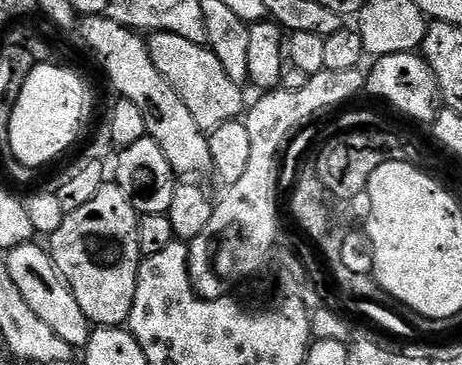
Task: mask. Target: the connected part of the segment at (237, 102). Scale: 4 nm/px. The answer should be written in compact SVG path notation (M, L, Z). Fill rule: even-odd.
M155 31L146 39L146 48L150 51L152 65L160 69L180 101L188 105L188 113L192 113L192 118L202 131L212 132L220 125L235 122L243 114L243 88L232 81L228 73L224 73L224 65L220 65L209 46L193 43L188 41L188 37L180 37L176 33Z

